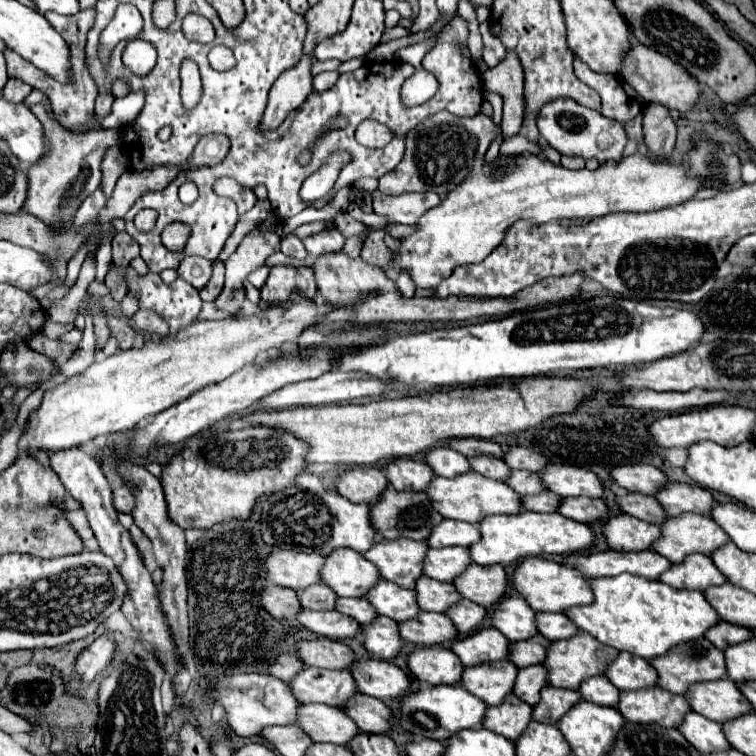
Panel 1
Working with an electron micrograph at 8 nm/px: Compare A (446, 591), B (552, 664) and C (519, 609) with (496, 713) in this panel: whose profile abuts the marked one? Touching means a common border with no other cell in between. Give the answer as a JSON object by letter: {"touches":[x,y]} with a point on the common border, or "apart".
{"A":"apart","B":"apart","C":"apart"}

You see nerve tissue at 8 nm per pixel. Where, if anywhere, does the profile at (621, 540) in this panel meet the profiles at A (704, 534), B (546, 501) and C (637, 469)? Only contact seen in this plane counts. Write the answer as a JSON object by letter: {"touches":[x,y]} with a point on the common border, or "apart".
{"A":{"touches":[657,538]},"B":"apart","C":"apart"}

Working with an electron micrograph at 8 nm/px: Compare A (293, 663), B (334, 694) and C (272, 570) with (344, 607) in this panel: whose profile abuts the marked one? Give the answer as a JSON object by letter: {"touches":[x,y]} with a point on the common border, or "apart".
{"A":"apart","B":"apart","C":"apart"}

